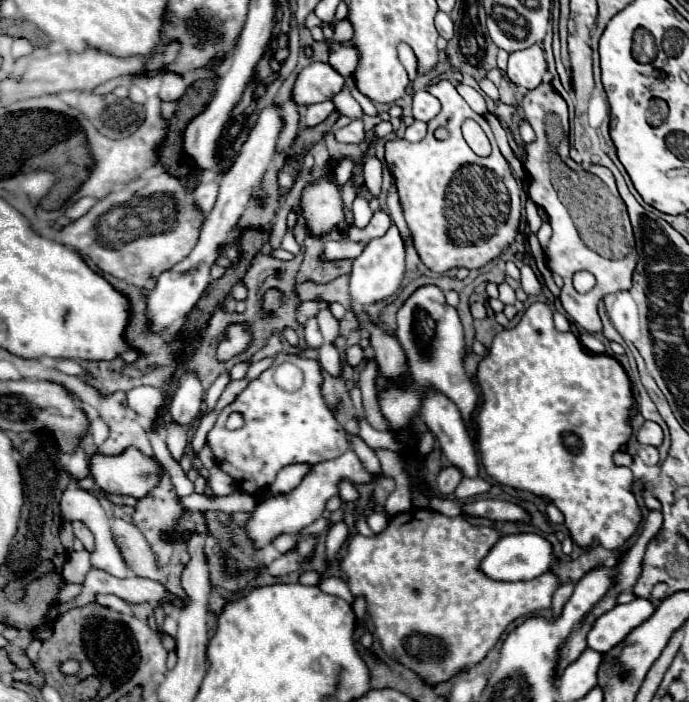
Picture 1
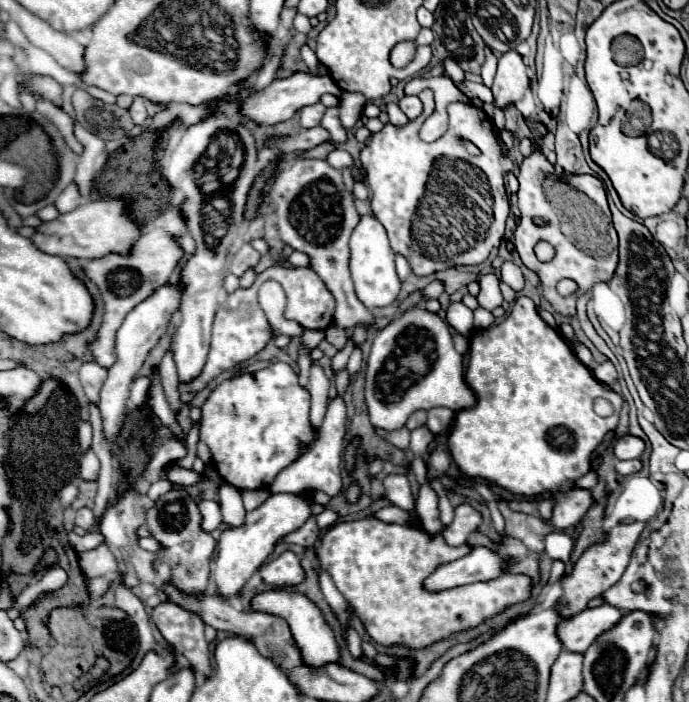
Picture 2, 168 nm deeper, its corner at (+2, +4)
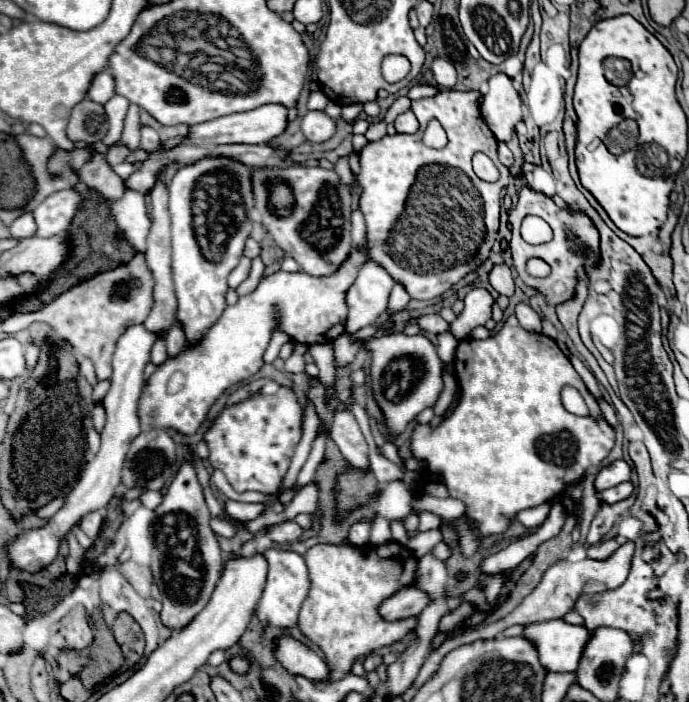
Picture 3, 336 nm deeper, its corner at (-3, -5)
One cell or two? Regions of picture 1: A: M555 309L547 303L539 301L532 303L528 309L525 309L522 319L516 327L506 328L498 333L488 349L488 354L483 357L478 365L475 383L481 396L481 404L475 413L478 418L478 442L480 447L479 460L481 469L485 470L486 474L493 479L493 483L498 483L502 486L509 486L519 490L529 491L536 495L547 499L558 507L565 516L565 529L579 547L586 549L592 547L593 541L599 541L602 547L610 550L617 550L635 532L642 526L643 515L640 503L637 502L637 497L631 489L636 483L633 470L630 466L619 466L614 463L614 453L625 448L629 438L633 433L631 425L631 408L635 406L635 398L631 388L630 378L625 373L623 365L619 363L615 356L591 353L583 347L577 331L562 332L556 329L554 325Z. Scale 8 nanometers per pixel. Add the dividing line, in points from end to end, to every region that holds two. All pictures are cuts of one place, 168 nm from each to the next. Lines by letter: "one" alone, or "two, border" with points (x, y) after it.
A: one

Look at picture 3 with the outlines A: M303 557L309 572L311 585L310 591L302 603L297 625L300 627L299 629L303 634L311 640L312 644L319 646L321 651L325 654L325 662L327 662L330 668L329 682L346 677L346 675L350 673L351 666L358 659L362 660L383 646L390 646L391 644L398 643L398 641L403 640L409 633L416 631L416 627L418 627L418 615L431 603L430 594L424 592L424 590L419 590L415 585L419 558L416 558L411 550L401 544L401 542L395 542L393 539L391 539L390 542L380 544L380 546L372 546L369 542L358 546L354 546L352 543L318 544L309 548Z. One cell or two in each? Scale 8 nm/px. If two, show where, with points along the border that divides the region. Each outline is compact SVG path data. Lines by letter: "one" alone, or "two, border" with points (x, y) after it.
A: two, border (414, 585), (402, 587), (392, 594), (378, 608), (378, 612), (386, 620), (417, 616)

